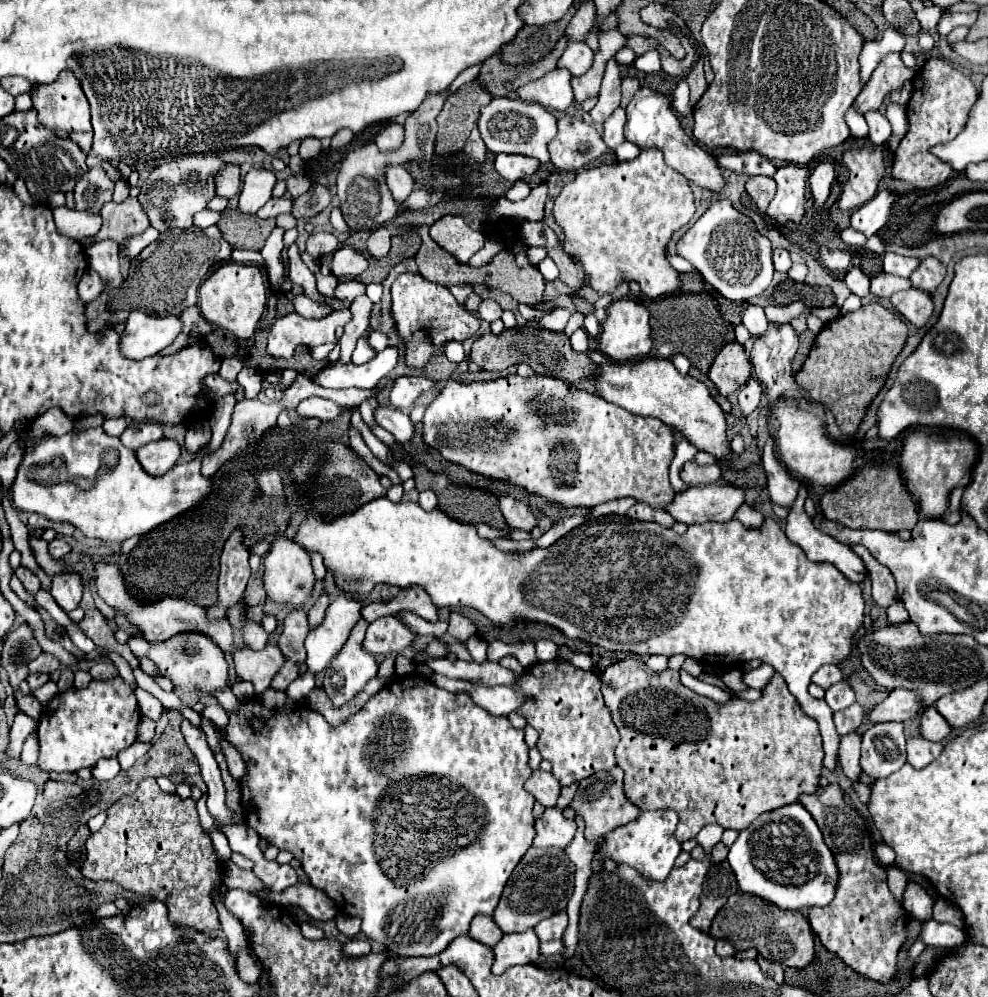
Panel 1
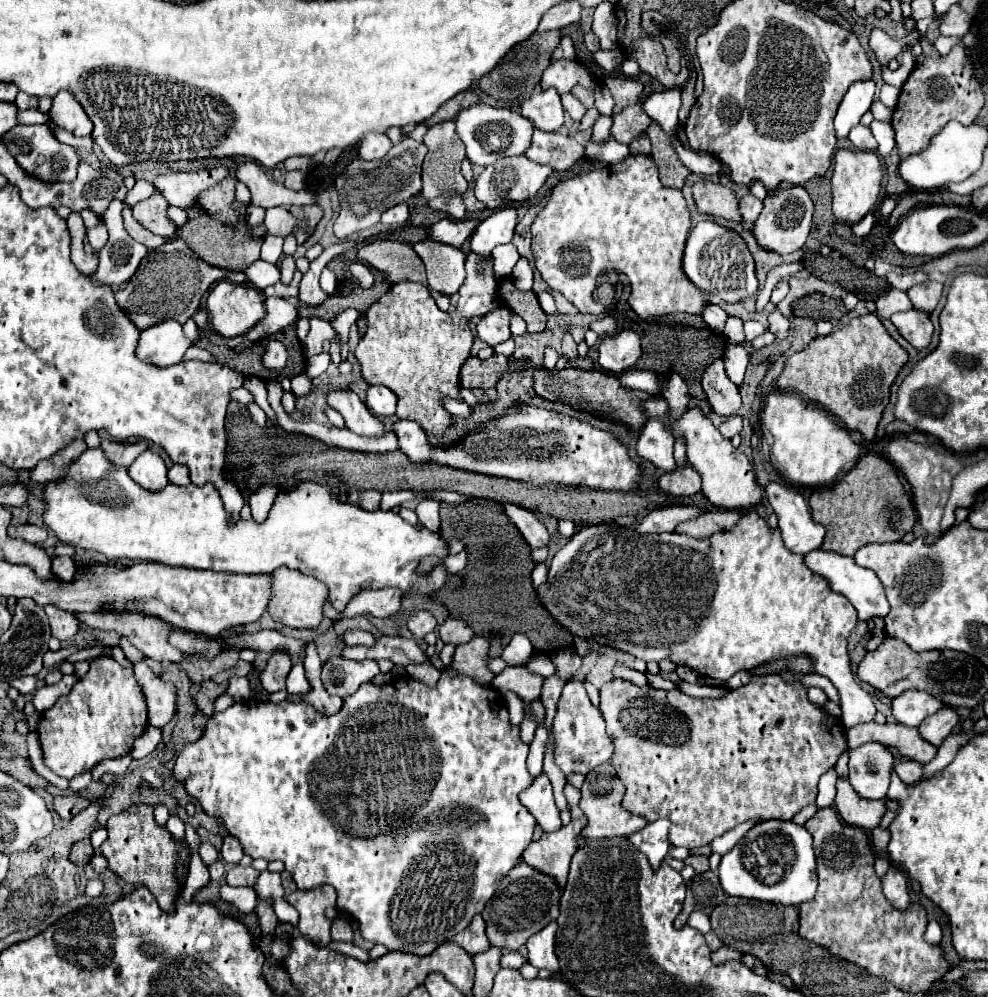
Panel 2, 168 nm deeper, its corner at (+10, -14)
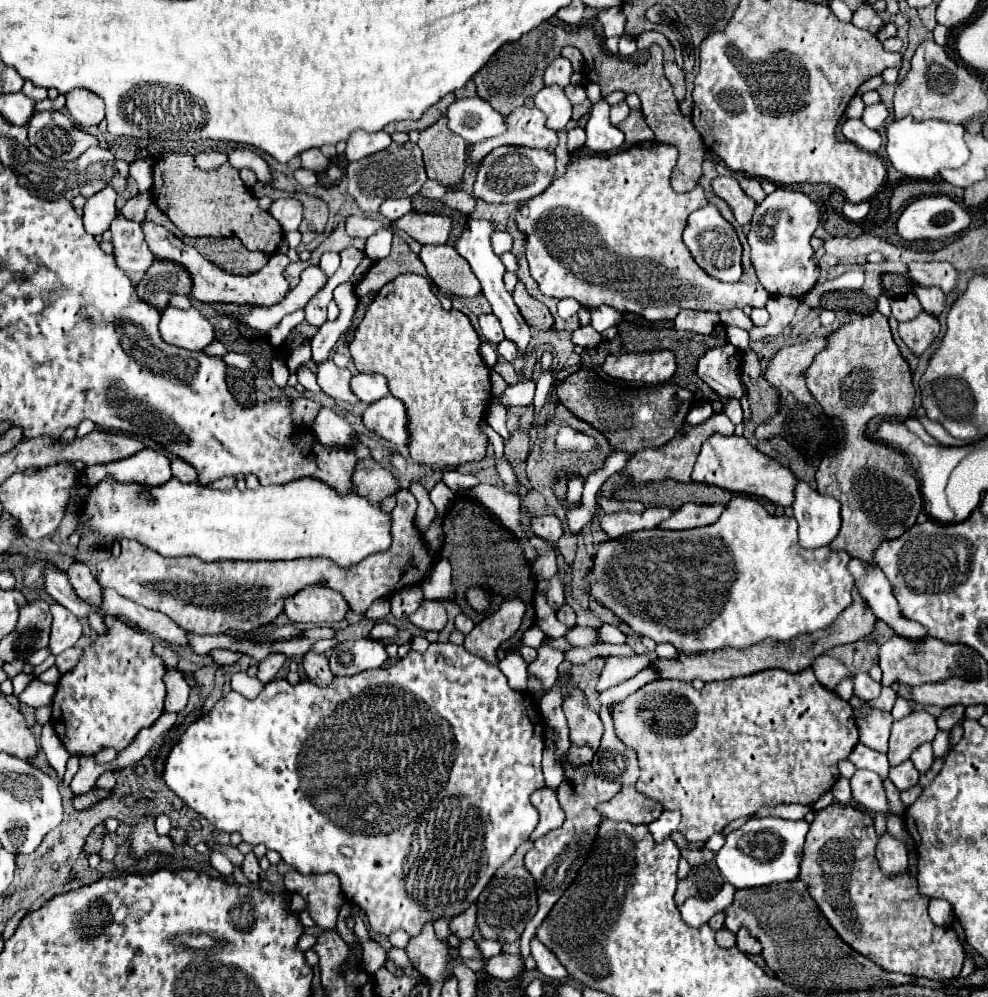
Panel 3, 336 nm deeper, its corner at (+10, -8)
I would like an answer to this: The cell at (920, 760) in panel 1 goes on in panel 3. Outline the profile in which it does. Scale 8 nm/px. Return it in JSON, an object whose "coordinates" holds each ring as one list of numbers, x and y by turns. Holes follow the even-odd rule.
{"coordinates":[[904,760,900,766,894,766,890,770,890,780,894,782,894,786,898,790,906,790,906,788,916,786,918,776,920,776,920,772,912,766,912,760]]}

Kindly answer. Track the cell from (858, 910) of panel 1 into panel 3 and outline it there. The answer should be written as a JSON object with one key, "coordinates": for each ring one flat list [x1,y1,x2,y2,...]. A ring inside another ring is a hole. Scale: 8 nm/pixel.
{"coordinates":[[830,804,824,810,814,812,814,822,806,836,804,860,800,866,800,880,808,886,812,900,818,910,828,918,830,926,840,934,848,946,852,946,862,956,874,960,888,972,900,972,906,976,924,976,930,980,950,980,956,978,964,966,964,950,952,928,938,928,928,918,928,896,918,892,916,880,910,874,884,876,874,858,874,846,878,836,874,832,874,820,870,814,846,804]]}

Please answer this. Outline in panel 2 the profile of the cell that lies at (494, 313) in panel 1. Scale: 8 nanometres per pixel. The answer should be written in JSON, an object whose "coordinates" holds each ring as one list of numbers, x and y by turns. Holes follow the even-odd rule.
{"coordinates":[[496,308,490,314,486,314,478,326,478,338,486,342,488,346,496,346,510,338,510,312,504,308]]}

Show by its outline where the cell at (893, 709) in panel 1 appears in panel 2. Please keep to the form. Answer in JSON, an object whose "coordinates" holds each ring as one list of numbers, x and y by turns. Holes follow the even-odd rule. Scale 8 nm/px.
{"coordinates":[[908,690,892,700,892,714,894,714,896,722,916,728,916,724,920,724,920,720,938,712,944,706,946,704,942,700,938,700,936,696,932,696,928,692]]}

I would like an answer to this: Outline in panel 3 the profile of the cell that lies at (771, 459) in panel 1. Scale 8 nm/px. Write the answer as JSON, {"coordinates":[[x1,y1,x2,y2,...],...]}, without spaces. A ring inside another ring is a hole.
{"coordinates":[[804,480,794,486,792,502,802,548,828,546,840,530,840,502,812,490]]}

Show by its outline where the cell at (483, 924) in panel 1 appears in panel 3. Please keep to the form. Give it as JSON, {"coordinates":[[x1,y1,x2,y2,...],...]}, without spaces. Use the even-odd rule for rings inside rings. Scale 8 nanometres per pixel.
{"coordinates":[[472,904,464,914,456,916,450,922,450,932,454,936,458,936,460,940,468,940,468,938,472,938,474,930,476,930,476,906]]}

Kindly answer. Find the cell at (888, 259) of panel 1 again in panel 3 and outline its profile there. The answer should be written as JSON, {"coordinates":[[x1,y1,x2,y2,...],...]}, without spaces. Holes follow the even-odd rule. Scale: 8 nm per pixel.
{"coordinates":[[912,262,908,264,908,276,922,286,938,286,944,294,956,286,956,270,948,262]]}

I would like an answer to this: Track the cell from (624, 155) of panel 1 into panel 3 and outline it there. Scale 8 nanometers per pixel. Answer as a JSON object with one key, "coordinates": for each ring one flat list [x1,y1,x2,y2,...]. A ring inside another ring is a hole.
{"coordinates":[[600,100,598,104,592,106,592,112,590,112,590,120,586,124,586,142,584,146,590,150,590,152,596,152,596,154,612,154,616,152,622,144,624,144,624,134,610,124,610,106]]}

